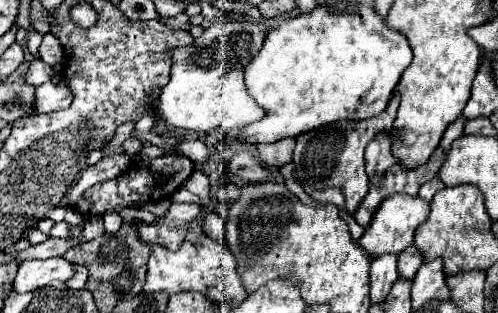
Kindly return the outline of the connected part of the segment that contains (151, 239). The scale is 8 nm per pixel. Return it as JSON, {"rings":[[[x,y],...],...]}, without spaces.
{"rings":[[[174,203],[164,219],[154,223],[138,223],[140,241],[146,245],[162,245],[168,251],[178,251],[186,235],[186,223],[190,223],[200,213],[200,205]]]}

